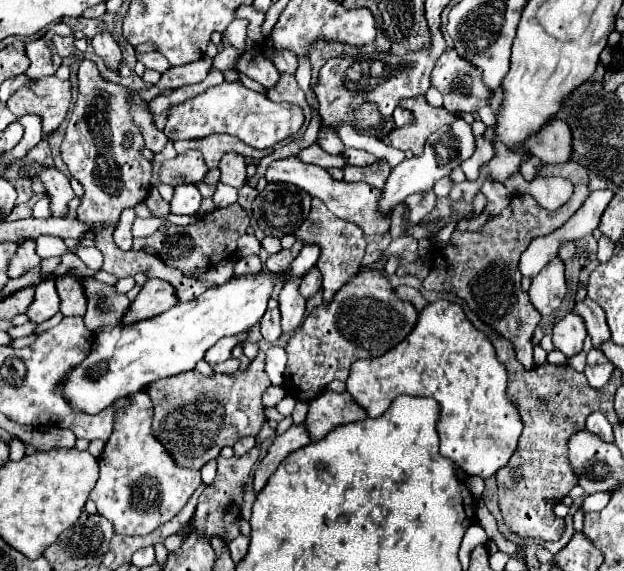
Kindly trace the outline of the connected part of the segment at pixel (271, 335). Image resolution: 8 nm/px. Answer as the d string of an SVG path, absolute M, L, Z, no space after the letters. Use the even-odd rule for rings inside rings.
M268 310L266 316L262 318L260 326L262 326L262 338L266 342L276 342L282 334L282 330L280 330L280 310Z

